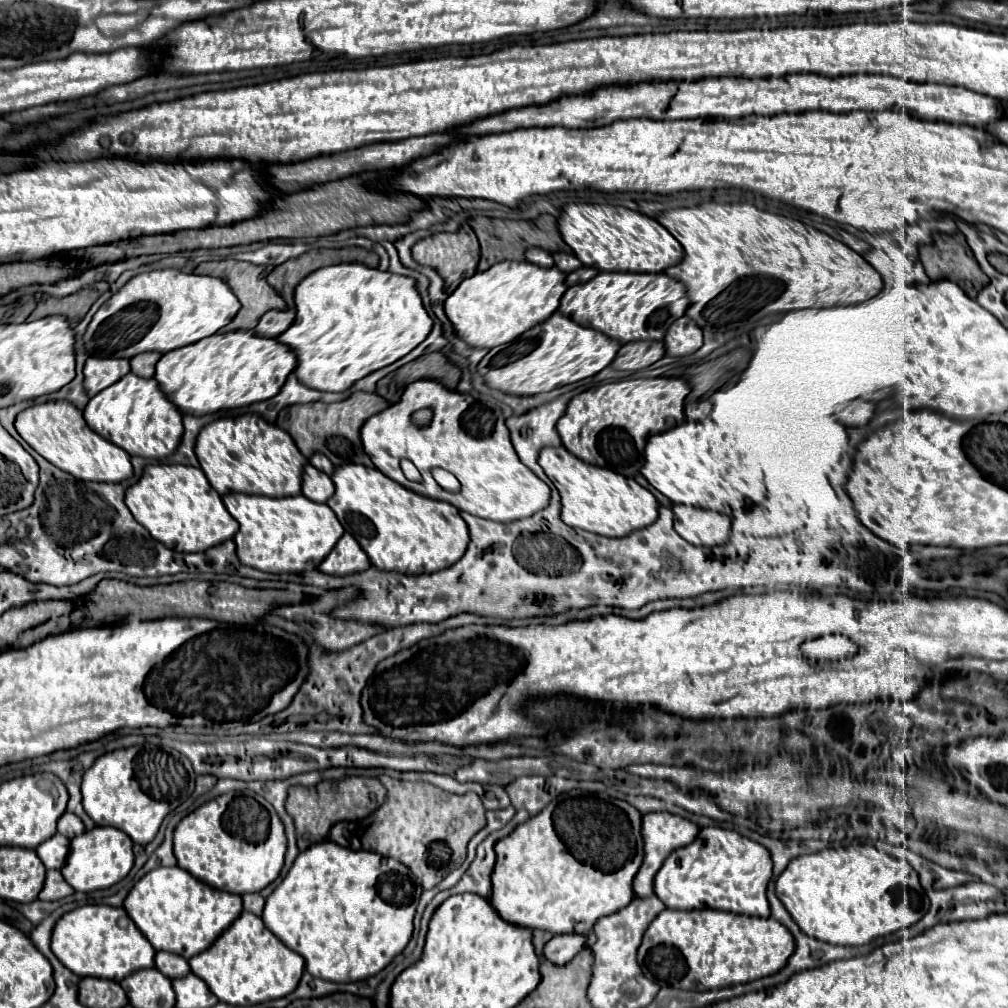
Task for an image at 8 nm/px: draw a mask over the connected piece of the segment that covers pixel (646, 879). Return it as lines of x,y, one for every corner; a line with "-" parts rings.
649,812
643,816
643,822
641,822
641,836
643,836
643,850
645,850
645,858
643,858
643,864
639,868
639,872
635,874
633,878
633,892
635,892
635,898
647,898
647,896
653,896
653,876
655,872
661,868
663,860
673,852
677,850
679,846
687,846
695,840
699,828
697,824
681,818
681,816
675,816
675,814
669,814
669,812

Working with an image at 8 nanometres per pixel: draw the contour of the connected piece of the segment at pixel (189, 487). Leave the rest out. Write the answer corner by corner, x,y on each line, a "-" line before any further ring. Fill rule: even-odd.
183,464
145,466
139,482
127,488
125,504
133,518
167,548
211,548
235,536
239,524
227,512
201,468

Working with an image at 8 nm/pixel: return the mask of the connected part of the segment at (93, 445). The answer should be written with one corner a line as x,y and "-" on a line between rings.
67,400
57,402
45,402
25,408
17,420
15,428
19,436
43,458
47,458
53,466
69,472
77,480
93,480
93,482
121,482
133,476
133,466
129,462
129,454
111,444
109,440
101,438
97,432
93,432
85,420
83,414

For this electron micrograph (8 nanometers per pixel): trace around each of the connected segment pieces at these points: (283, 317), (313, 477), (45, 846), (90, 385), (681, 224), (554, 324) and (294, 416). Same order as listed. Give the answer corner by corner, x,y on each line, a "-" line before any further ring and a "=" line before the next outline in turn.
269,310
261,316
255,332
265,338
277,338
291,326
291,320
295,320
295,310
=
307,464
305,474
303,474
303,492
301,494
317,504
325,504
335,494
335,486
327,474
323,474
317,468
313,468
311,464
=
55,834
37,848
37,854
45,868
61,868
69,854
69,838
65,838
63,834
=
87,358
83,366
83,386
89,396
95,396
103,388
111,386
115,380
129,372
129,360
117,358
=
707,202
695,208
667,210
657,216
657,222
685,250
683,260
677,266
667,268
665,274
679,280
687,288
687,298
691,304
685,316
695,320
705,334
739,330
745,324
755,324
769,314
789,310
859,304
873,298
883,288
879,272
863,256
847,248
843,242
815,228
809,228
797,220
759,210
751,204
=
553,312
551,318
547,318
541,324
541,334
539,334
539,346
529,352
527,356
501,366
501,368
491,368
483,378
489,388
501,390
505,394
513,396
531,396
539,392
551,392
559,386
589,378
609,366
609,362
615,358
621,342
613,340
609,336
603,336
597,330
585,328
575,324
573,320
561,316
559,312
=
355,392
351,398
345,402
335,402
335,404
321,404
321,402
311,402
311,404
299,404
299,406
289,406
279,412
277,416
277,426
287,430
297,448
303,452
305,458
311,458
315,452
325,454
333,466
349,464
349,462
359,462
365,466
373,466
369,456
361,450
361,438
359,438
359,428
361,424
375,412
381,412
389,404
381,396
365,394
365,392

